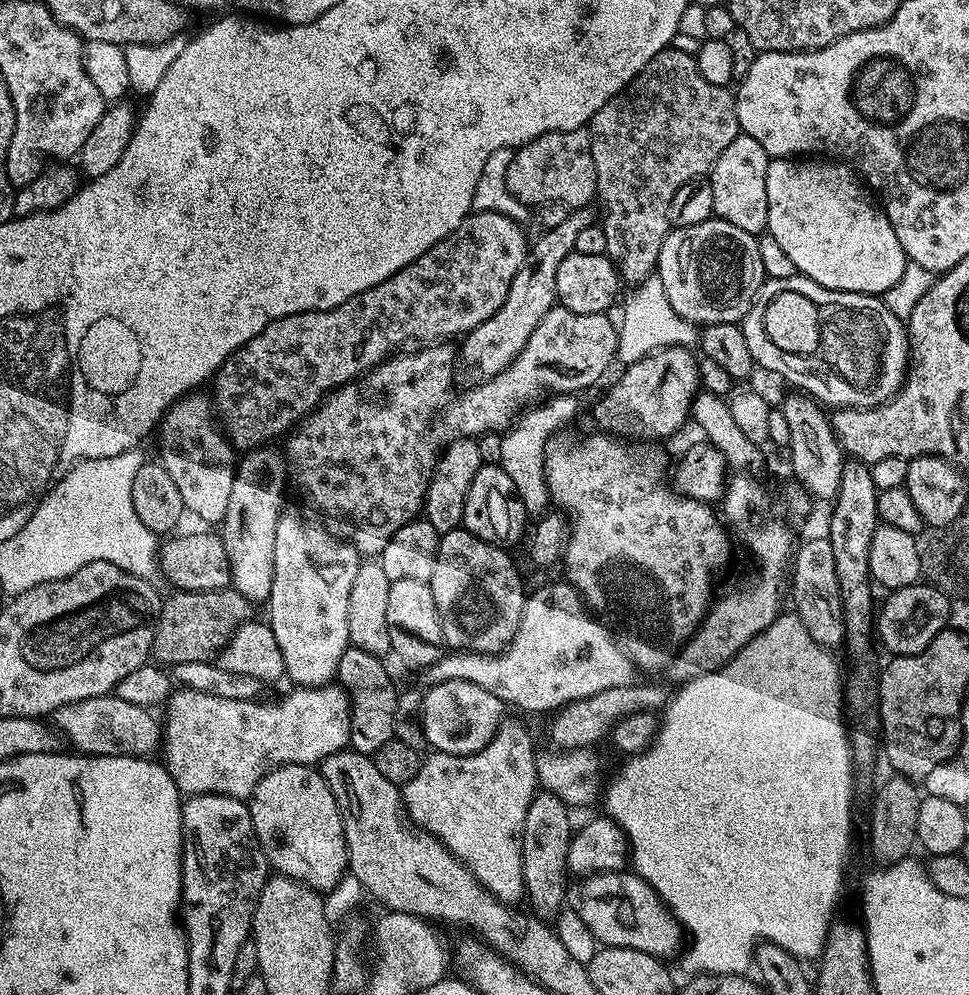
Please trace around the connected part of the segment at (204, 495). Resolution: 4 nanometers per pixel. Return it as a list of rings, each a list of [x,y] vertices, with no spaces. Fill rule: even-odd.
[[[196,390],[191,394],[181,396],[165,412],[163,420],[158,425],[158,436],[160,432],[160,456],[158,456],[158,460],[174,480],[174,485],[178,486],[185,509],[189,513],[193,512],[198,519],[209,520],[213,524],[212,526],[216,526],[223,521],[226,506],[230,502],[230,486],[236,477],[238,456],[218,423],[213,401],[209,397],[207,400],[202,393],[203,391]]]

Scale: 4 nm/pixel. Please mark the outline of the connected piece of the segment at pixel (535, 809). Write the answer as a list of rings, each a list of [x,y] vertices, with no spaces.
[[[545,790],[537,791],[530,802],[530,810],[526,810],[526,826],[522,838],[522,874],[524,875],[524,890],[526,900],[532,903],[532,908],[537,917],[552,918],[565,907],[564,900],[564,876],[566,877],[566,861],[568,859],[568,847],[574,835],[574,823],[568,817],[570,808],[559,797]]]

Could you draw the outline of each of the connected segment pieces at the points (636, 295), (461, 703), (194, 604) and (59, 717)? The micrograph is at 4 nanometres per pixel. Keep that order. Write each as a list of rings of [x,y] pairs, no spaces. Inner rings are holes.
[[[652,273],[643,284],[637,284],[631,292],[624,306],[622,322],[617,331],[619,346],[617,359],[621,365],[627,366],[652,352],[662,348],[693,347],[698,340],[698,330],[688,320],[680,318],[670,306],[670,300],[663,289],[659,273]]]
[[[447,680],[441,684],[431,685],[427,689],[428,693],[425,691],[423,693],[422,699],[420,701],[420,723],[424,726],[424,737],[428,740],[429,745],[434,749],[437,748],[437,753],[447,754],[450,756],[469,756],[474,754],[478,750],[485,748],[487,744],[492,740],[494,734],[498,730],[500,721],[505,719],[506,716],[506,706],[498,698],[494,698],[494,694],[490,694],[490,690],[482,690],[482,686],[474,686],[474,682],[462,682],[461,680]]]
[[[231,586],[213,592],[176,590],[171,594],[173,596],[169,600],[167,597],[163,601],[160,620],[156,624],[156,637],[152,643],[152,656],[164,666],[215,661],[226,642],[230,642],[233,634],[254,612],[253,605]]]
[[[115,694],[86,698],[82,702],[74,702],[62,706],[54,714],[54,724],[57,729],[73,744],[75,751],[89,756],[142,756],[153,755],[152,751],[159,749],[162,744],[162,724],[152,717],[153,713],[147,708],[139,708],[130,702],[122,702]]]

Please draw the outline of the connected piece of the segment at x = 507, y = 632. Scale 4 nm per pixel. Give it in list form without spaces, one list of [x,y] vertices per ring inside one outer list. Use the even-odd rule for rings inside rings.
[[[461,526],[443,533],[431,578],[445,645],[462,652],[503,651],[512,641],[526,599],[516,564],[498,544],[482,542]]]

